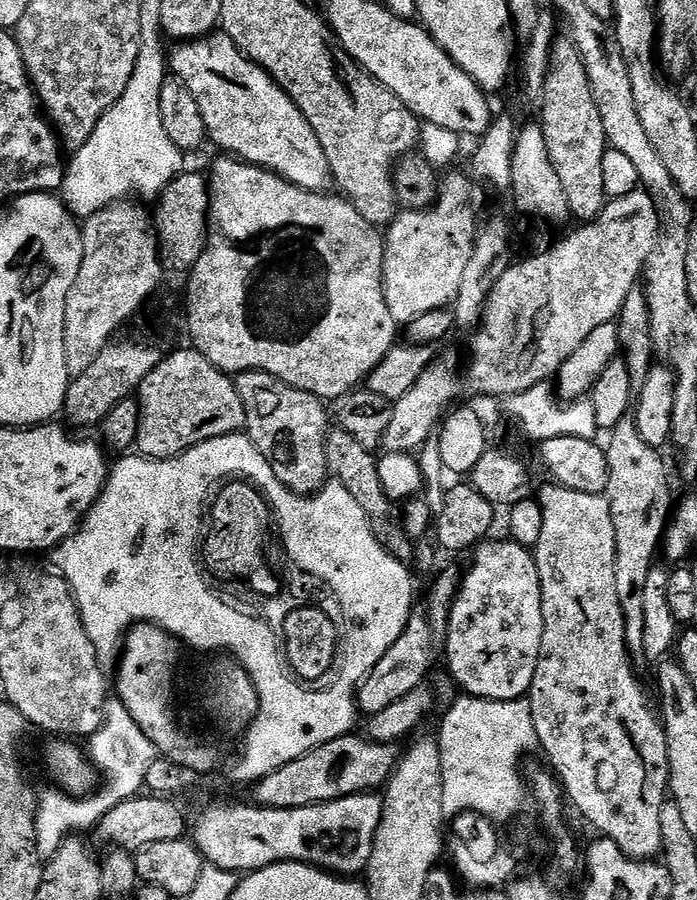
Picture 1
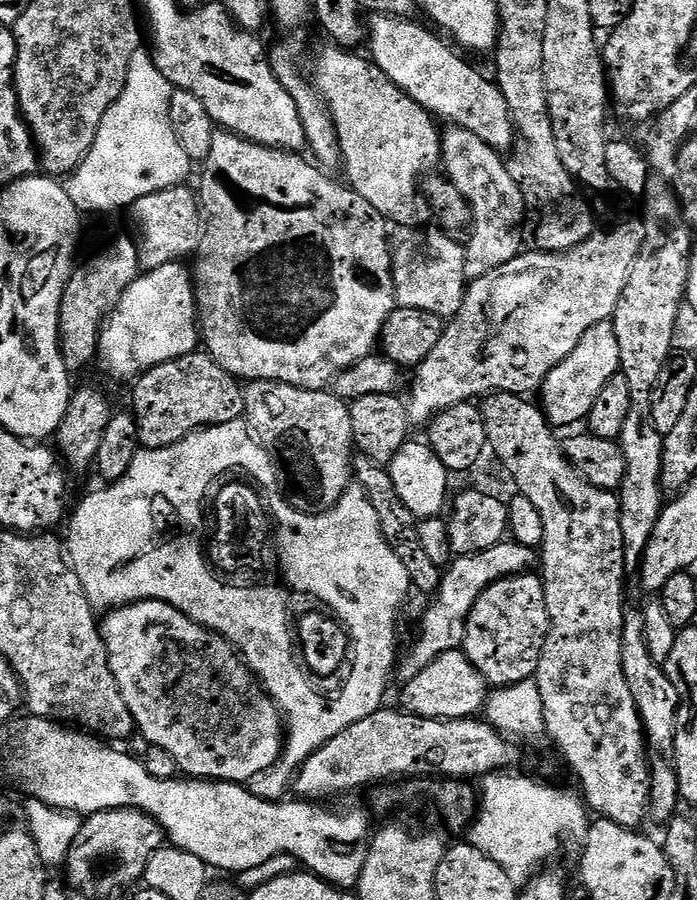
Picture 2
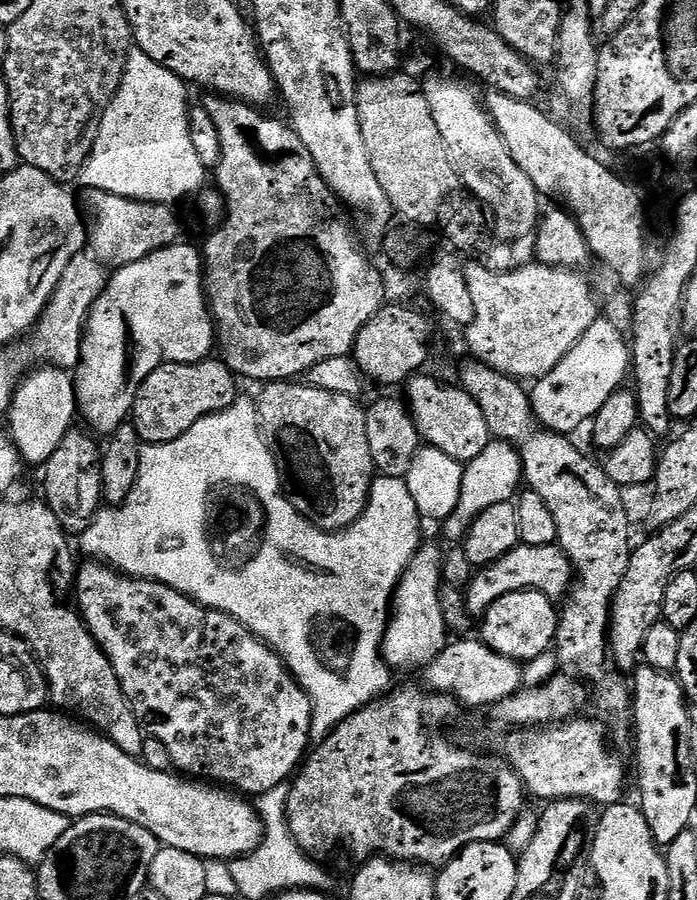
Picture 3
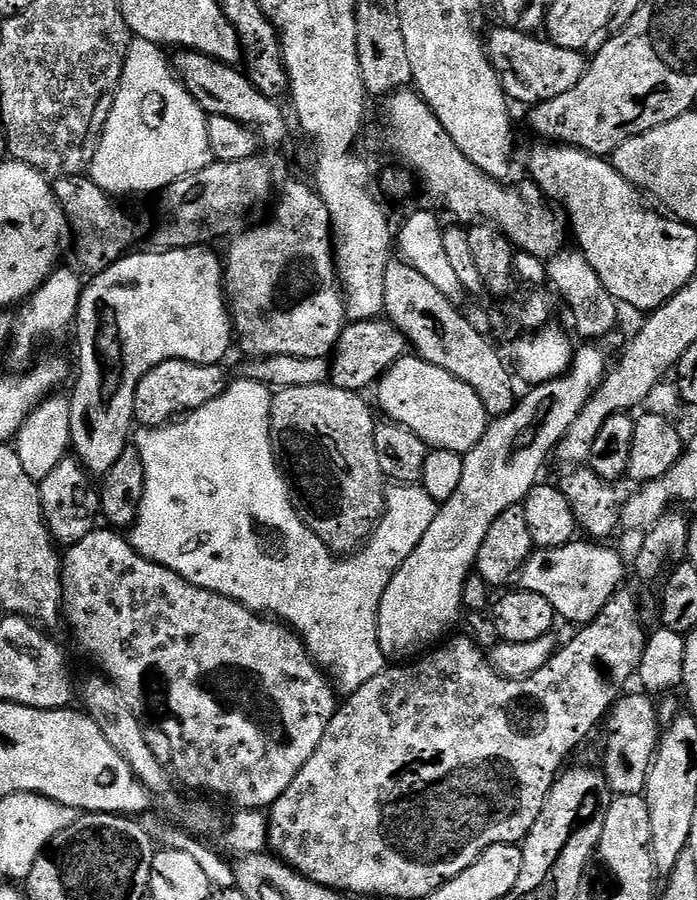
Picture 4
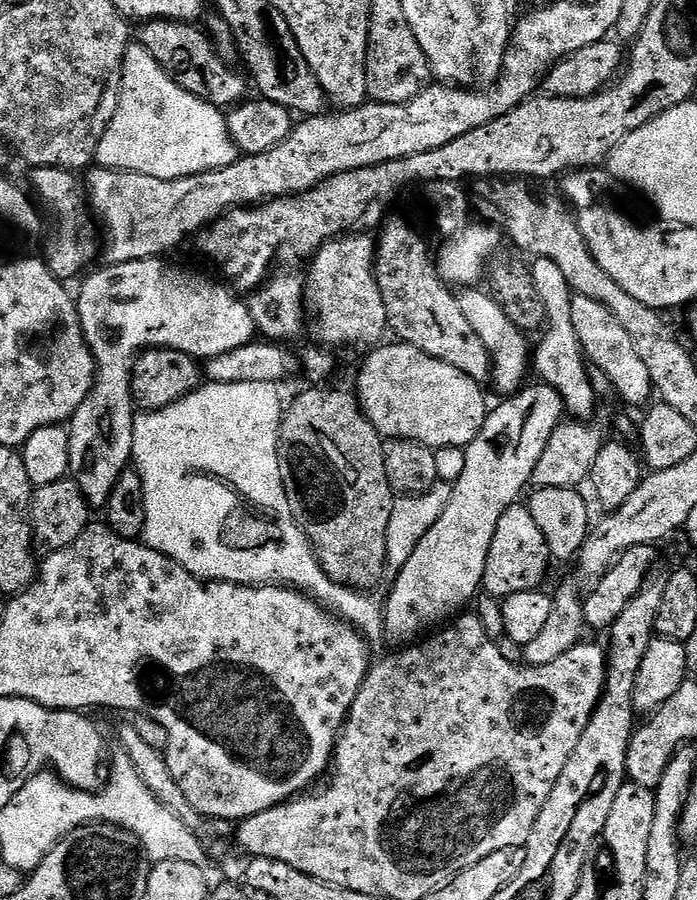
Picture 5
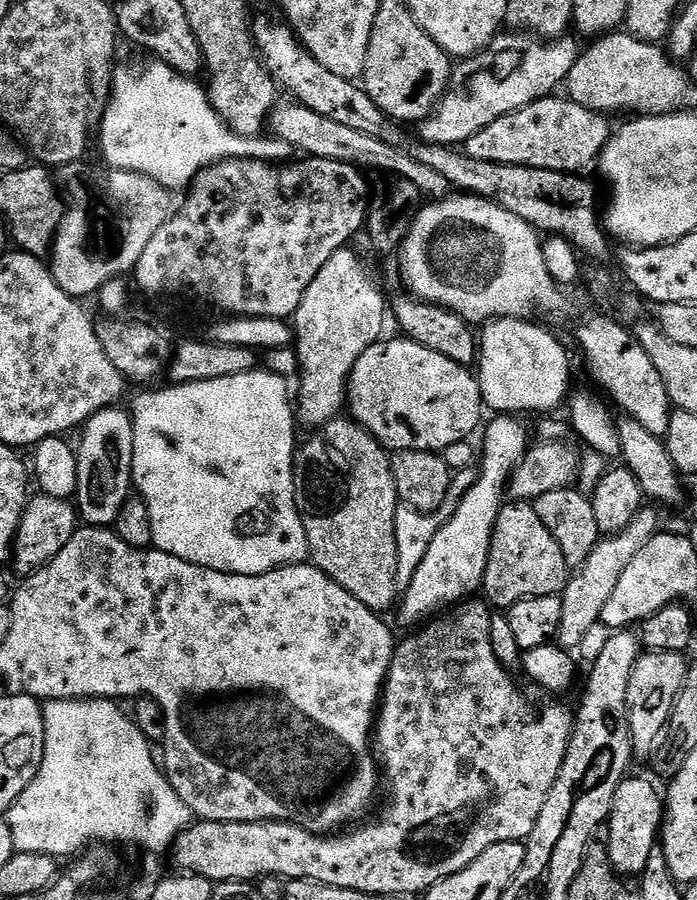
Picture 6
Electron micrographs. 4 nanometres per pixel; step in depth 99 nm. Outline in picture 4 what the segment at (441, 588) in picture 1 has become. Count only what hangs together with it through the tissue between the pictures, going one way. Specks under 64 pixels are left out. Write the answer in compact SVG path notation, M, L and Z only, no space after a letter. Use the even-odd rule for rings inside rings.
M577 538L572 543L563 544L557 548L536 548L531 558L520 567L518 573L519 591L542 594L542 598L546 598L546 602L550 602L550 606L561 621L569 620L570 623L576 624L575 626L592 624L594 618L598 618L598 614L602 614L606 602L610 602L612 595L619 592L625 583L623 558L614 549L603 548L600 545L603 543L583 539Z

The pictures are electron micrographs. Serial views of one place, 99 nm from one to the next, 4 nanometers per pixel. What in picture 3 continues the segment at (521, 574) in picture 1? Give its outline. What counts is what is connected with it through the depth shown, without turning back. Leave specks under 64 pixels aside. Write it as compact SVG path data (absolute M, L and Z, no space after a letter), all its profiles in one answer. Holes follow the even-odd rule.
M525 590L506 594L489 606L479 621L478 636L490 650L517 662L527 662L545 655L555 645L559 625L560 617L554 601L540 592Z

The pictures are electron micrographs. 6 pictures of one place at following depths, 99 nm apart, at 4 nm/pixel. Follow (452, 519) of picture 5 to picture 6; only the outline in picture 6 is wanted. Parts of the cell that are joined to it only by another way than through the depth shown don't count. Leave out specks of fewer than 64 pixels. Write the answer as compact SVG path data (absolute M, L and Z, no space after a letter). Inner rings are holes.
M497 415L495 417L496 421L489 426L488 429L485 427L484 432L484 457L480 460L480 468L478 467L478 475L474 486L470 486L470 490L462 498L462 502L458 507L456 507L456 513L449 518L449 520L438 530L438 534L434 534L434 542L430 542L430 550L426 550L426 558L422 558L422 562L415 565L411 569L410 579L407 581L406 587L408 589L403 589L402 599L399 601L398 609L404 615L404 620L408 624L419 625L421 622L427 621L429 618L435 617L437 614L443 613L445 610L451 609L453 606L469 599L475 597L477 593L481 591L484 575L486 574L486 562L488 561L488 554L490 552L490 542L492 541L492 531L496 525L496 519L500 513L500 509L504 507L506 503L506 489L508 487L509 480L512 478L512 472L517 466L523 461L524 455L527 454L530 447L530 441L528 441L528 432L519 424L517 417L515 415Z

